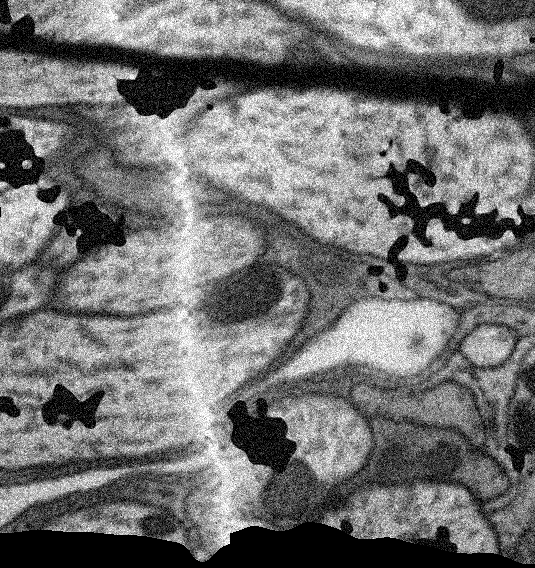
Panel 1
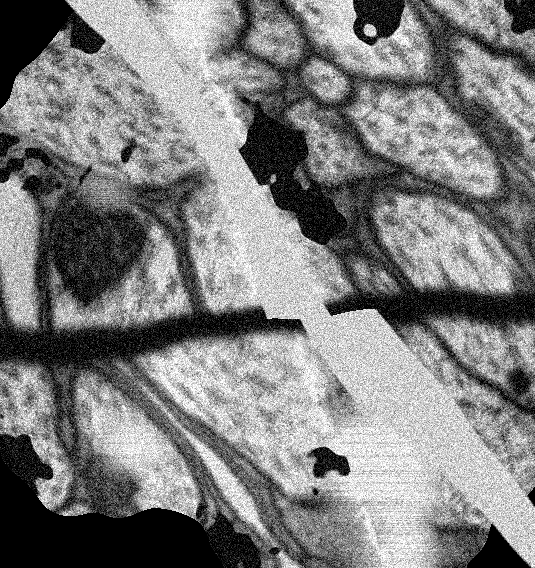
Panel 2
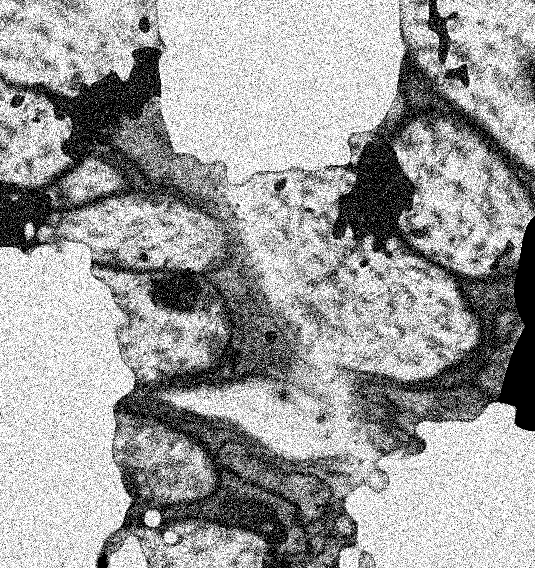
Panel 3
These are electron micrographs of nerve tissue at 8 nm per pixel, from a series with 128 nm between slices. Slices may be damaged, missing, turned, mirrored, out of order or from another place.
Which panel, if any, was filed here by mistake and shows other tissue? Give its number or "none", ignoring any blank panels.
none

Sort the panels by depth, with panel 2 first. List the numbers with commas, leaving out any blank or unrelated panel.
2, 3, 1

